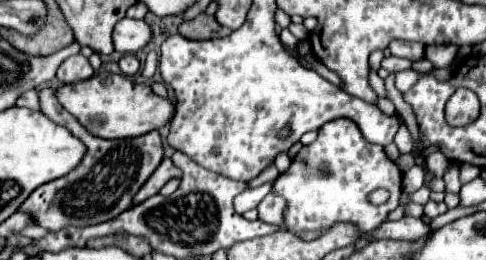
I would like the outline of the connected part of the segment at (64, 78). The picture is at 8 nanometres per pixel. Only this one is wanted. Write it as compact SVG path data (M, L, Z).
M81 54L69 56L57 70L57 80L61 84L73 84L73 82L79 82L79 80L85 80L91 76L93 76L93 68L87 62L87 58Z

